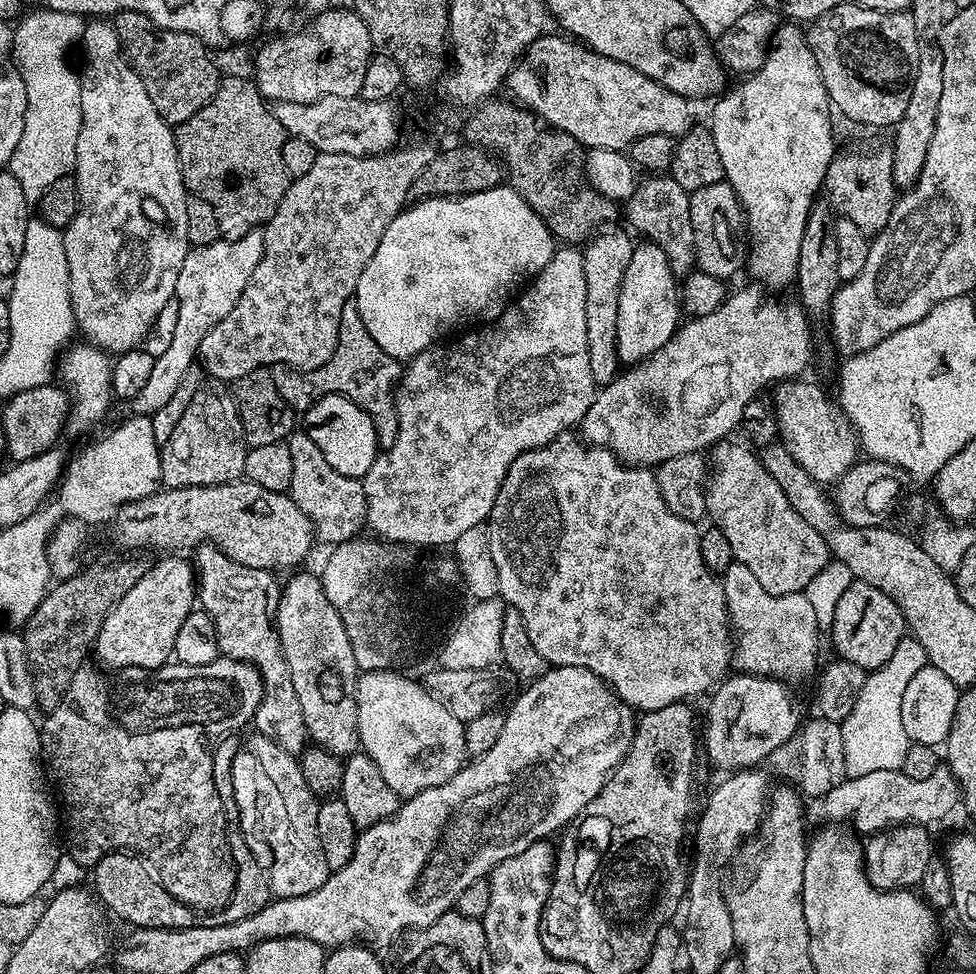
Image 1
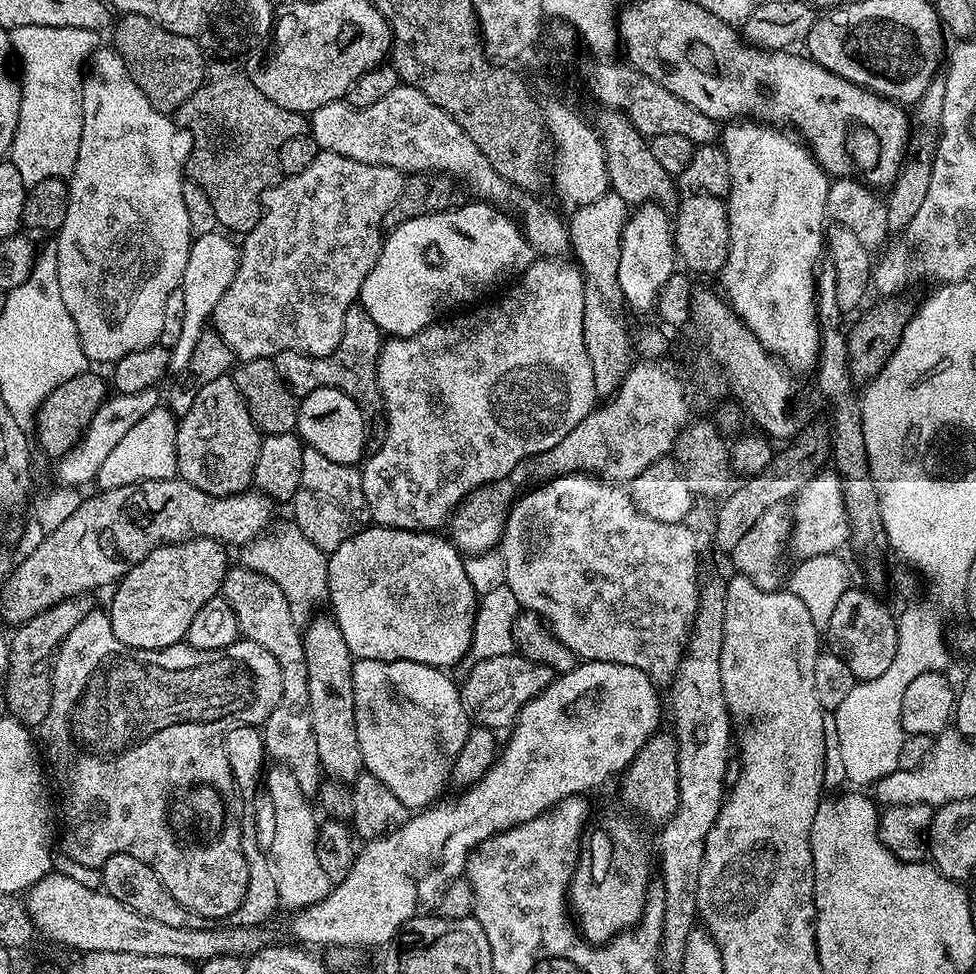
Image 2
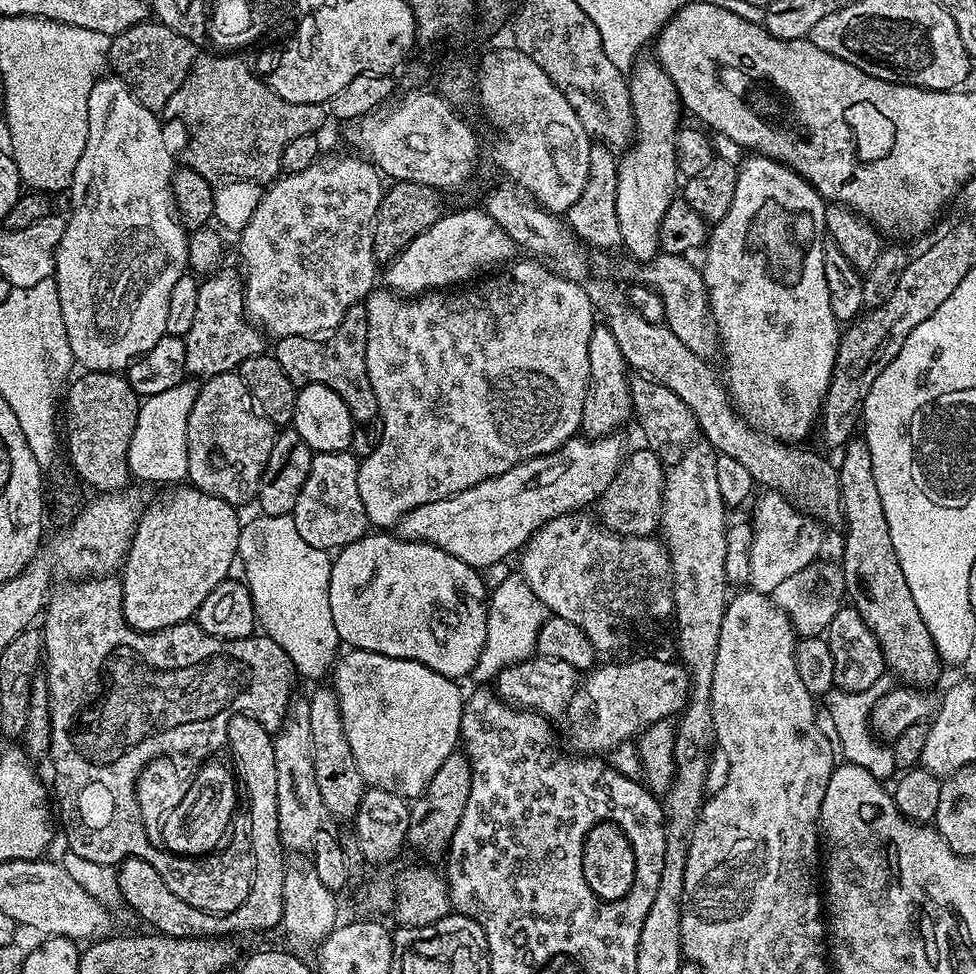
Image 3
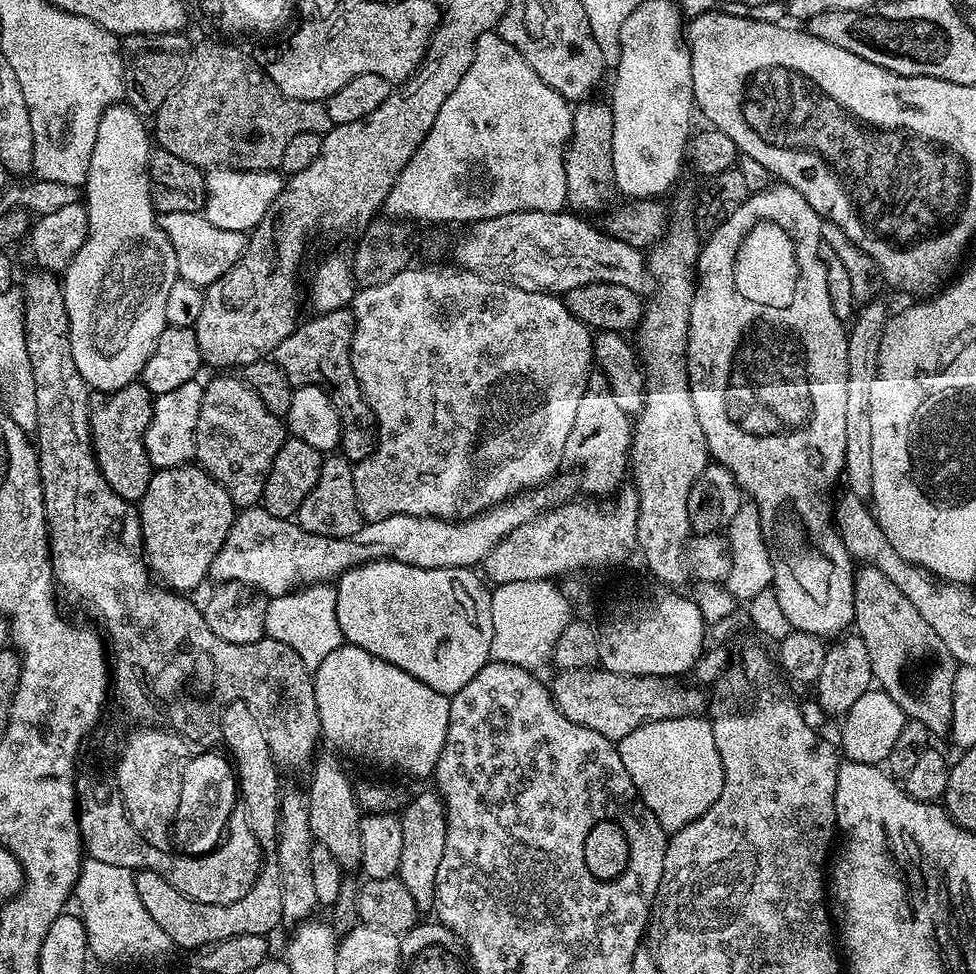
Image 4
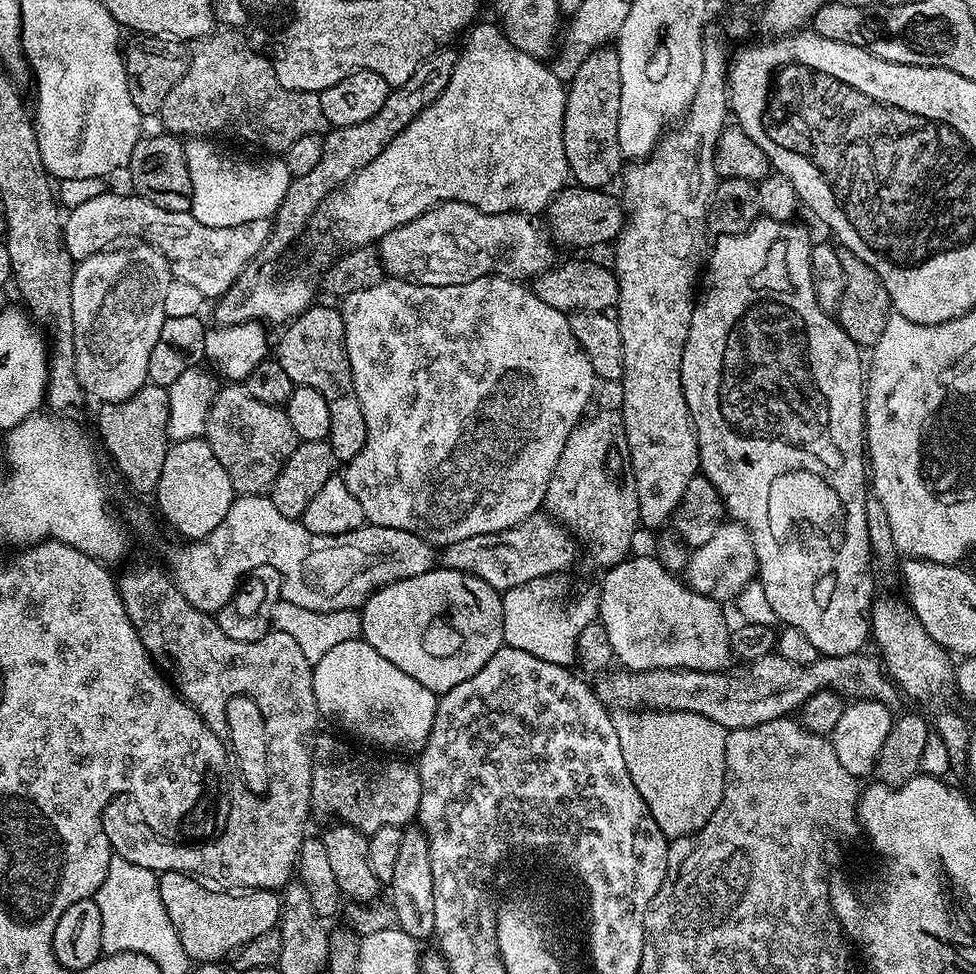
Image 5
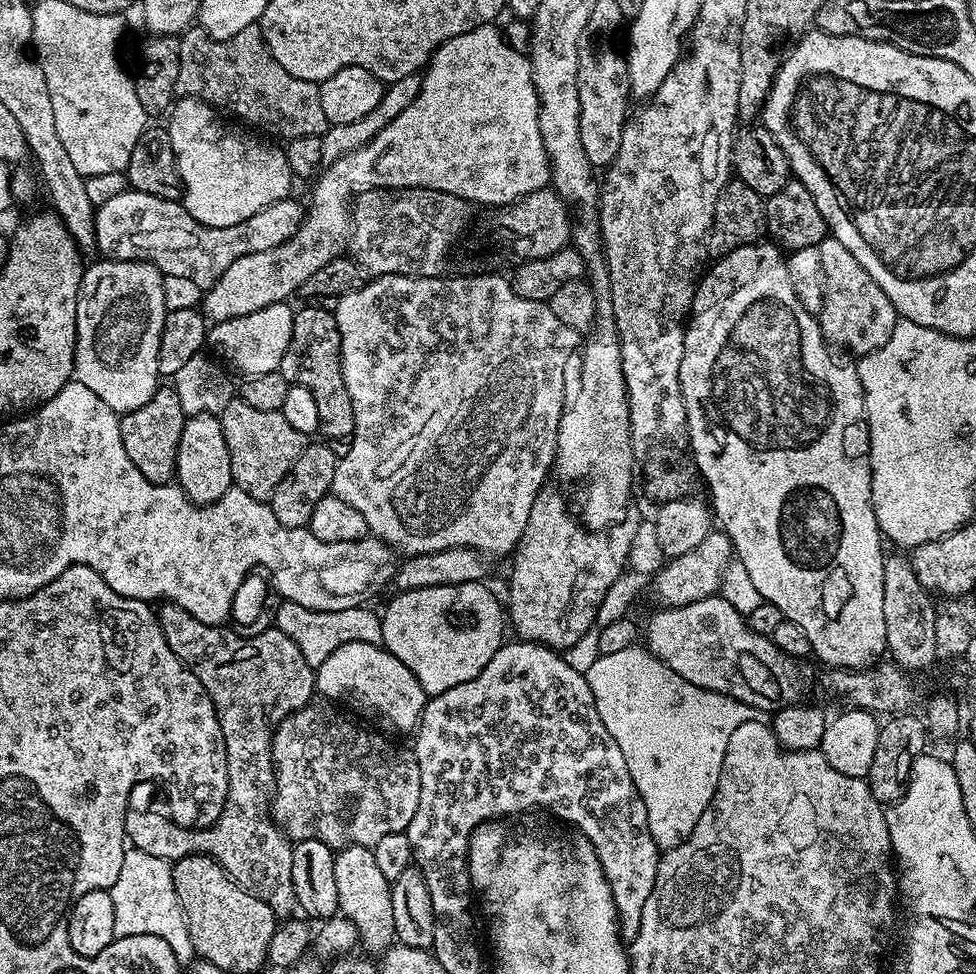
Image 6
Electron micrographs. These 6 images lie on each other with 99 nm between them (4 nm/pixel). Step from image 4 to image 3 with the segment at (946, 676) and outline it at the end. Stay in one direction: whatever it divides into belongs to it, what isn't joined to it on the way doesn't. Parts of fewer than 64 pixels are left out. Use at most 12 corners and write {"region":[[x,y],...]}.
{"region":[[870,446],[838,471],[847,599],[887,671],[931,689],[942,661],[902,574]]}

